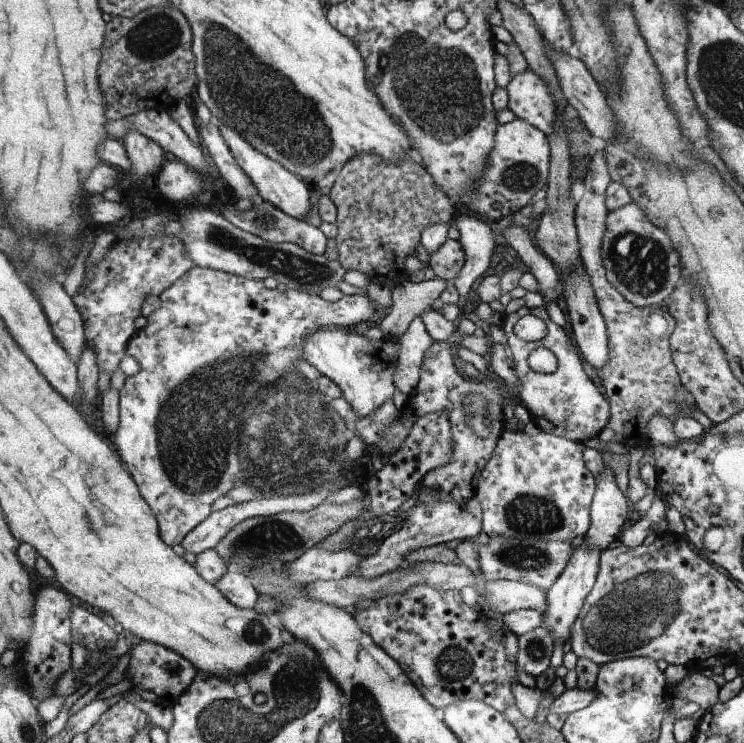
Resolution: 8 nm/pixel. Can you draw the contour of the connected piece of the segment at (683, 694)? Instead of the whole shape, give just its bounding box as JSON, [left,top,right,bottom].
[672,672,719,711]

